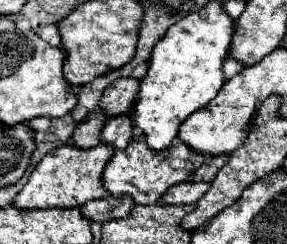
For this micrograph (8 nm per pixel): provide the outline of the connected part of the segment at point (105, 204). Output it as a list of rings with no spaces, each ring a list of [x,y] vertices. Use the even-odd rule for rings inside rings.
[[[127,194],[123,198],[115,198],[115,196],[107,196],[107,198],[101,198],[101,200],[95,200],[95,202],[87,202],[81,212],[83,216],[87,216],[89,220],[93,222],[109,222],[109,220],[117,220],[117,218],[123,218],[131,212],[135,202],[131,202],[131,198],[127,198]]]

